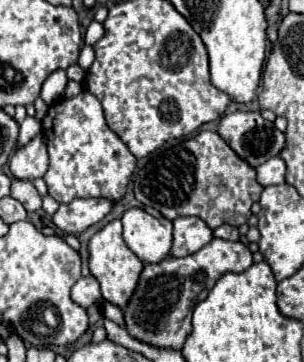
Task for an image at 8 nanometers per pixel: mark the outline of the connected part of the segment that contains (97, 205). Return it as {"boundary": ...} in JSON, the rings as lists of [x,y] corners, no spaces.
{"boundary":[[[78,198],[70,204],[60,204],[52,222],[64,234],[78,234],[110,214],[112,206],[114,202],[108,198]]]}

